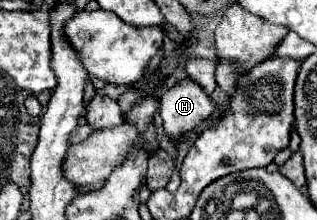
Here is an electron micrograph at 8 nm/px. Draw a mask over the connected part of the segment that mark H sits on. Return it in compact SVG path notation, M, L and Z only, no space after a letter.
M185 78L161 96L163 128L169 136L179 136L205 120L213 108L211 96L195 80Z

